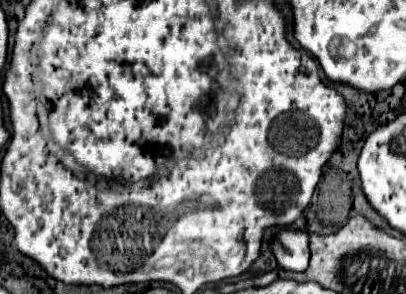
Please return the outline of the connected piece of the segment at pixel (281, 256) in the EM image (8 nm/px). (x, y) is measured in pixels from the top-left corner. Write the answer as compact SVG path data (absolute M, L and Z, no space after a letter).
M279 229L279 239L271 251L281 269L305 271L309 265L309 233L303 229Z

